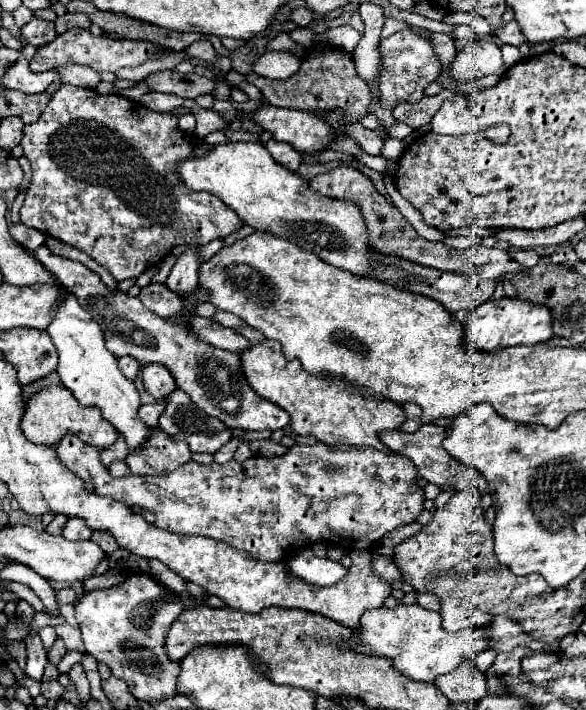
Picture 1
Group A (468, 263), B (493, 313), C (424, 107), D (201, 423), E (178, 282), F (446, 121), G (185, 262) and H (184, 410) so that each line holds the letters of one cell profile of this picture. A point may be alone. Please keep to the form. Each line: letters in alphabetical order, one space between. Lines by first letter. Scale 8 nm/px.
A
B
C
D H
E G
F

